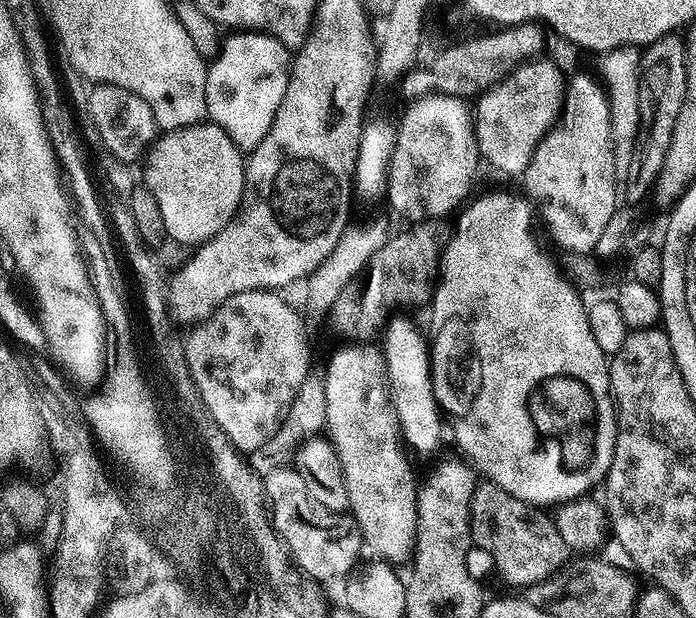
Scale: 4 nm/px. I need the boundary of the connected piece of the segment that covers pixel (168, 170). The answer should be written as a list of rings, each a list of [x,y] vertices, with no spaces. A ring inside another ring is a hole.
[[[211,122],[165,131],[149,147],[142,180],[157,199],[171,243],[199,246],[233,223],[244,199],[245,163],[241,149]]]

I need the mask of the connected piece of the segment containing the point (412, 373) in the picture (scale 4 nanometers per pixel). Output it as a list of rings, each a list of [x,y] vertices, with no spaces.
[[[398,314],[389,319],[382,342],[384,361],[388,367],[388,391],[392,393],[392,405],[400,419],[401,433],[411,447],[413,444],[416,448],[432,448],[440,440],[442,412],[432,388],[429,341],[424,341],[423,334]]]

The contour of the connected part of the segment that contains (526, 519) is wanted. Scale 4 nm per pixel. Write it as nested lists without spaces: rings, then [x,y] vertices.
[[[491,482],[477,483],[472,495],[472,539],[475,547],[488,552],[489,558],[496,563],[497,574],[506,583],[513,584],[514,587],[521,588],[521,590],[527,590],[533,584],[541,584],[544,580],[553,579],[557,575],[555,572],[560,567],[563,569],[570,560],[568,547],[566,542],[562,542],[562,534],[558,534],[555,519],[549,513],[547,516],[544,512],[547,511],[543,507],[514,498],[514,494],[502,490],[497,484]]]

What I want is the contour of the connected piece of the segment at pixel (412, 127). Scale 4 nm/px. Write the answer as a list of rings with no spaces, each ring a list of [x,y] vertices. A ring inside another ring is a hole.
[[[455,94],[428,95],[432,96],[414,101],[405,110],[404,117],[398,120],[396,148],[393,150],[392,161],[389,162],[386,200],[392,203],[392,208],[398,215],[405,216],[411,222],[448,218],[452,211],[455,213],[469,199],[468,191],[472,188],[476,167],[482,164],[480,148],[476,145],[474,116],[469,105],[467,108],[464,105],[467,103]]]

